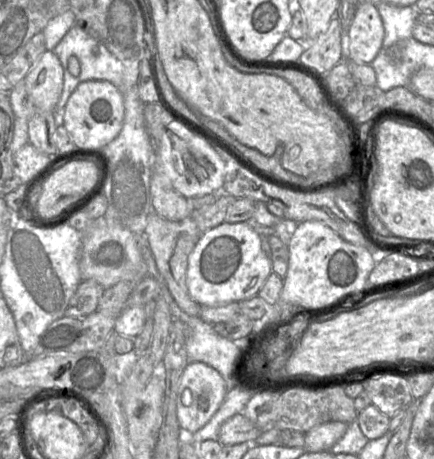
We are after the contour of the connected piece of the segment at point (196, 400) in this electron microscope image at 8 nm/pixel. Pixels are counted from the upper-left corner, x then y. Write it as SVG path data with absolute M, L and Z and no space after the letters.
M189 362L180 378L177 397L177 418L181 429L195 433L217 412L228 391L228 382L213 367L203 362Z

